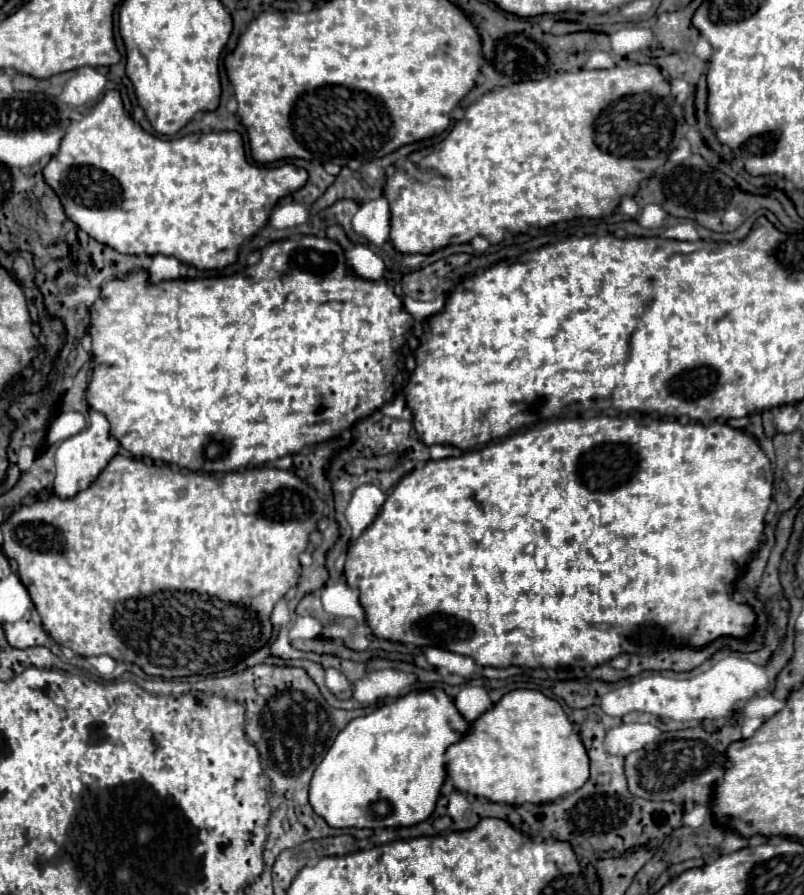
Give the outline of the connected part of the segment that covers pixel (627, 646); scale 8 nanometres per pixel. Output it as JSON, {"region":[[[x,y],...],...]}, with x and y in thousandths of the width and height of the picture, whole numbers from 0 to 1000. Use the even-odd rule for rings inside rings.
{"region":[[[744,464],[733,468],[723,465],[708,468],[689,468],[680,470],[674,475],[665,476],[652,484],[641,484],[627,491],[617,492],[592,502],[592,504],[580,504],[572,511],[557,511],[557,513],[535,513],[527,520],[517,522],[512,528],[507,528],[502,535],[495,537],[490,549],[483,553],[480,562],[475,564],[473,575],[458,589],[443,604],[438,613],[433,613],[430,631],[428,631],[428,645],[433,654],[448,658],[448,672],[458,689],[458,698],[468,712],[485,714],[485,716],[498,716],[498,718],[512,718],[520,723],[552,723],[557,727],[587,734],[595,743],[609,743],[609,745],[634,745],[634,743],[647,743],[647,745],[677,745],[677,747],[701,747],[701,745],[744,745],[759,736],[764,736],[771,730],[781,732],[808,732],[818,727],[836,727],[843,723],[858,723],[858,725],[876,725],[886,716],[896,712],[913,712],[913,714],[928,714],[940,705],[940,685],[935,676],[918,674],[910,667],[910,654],[923,640],[923,634],[930,631],[933,620],[938,613],[945,611],[945,602],[950,596],[950,578],[953,571],[960,562],[960,542],[963,542],[963,531],[958,524],[958,513],[953,506],[945,502],[940,491],[920,479],[910,479],[903,473],[891,473],[886,470],[883,475],[873,473],[861,473],[861,475],[848,475],[843,470],[806,470],[803,466],[754,466]]]}

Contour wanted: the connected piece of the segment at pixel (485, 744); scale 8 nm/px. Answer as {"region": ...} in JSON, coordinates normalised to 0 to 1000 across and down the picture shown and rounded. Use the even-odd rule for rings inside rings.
{"region":[[[639,770],[629,774],[612,792],[587,808],[585,819],[555,839],[557,870],[565,873],[570,884],[604,891],[614,897],[649,899],[689,895],[711,884],[719,884],[734,866],[734,848],[721,821],[714,817],[706,799],[692,781],[684,781],[664,770]]]}

